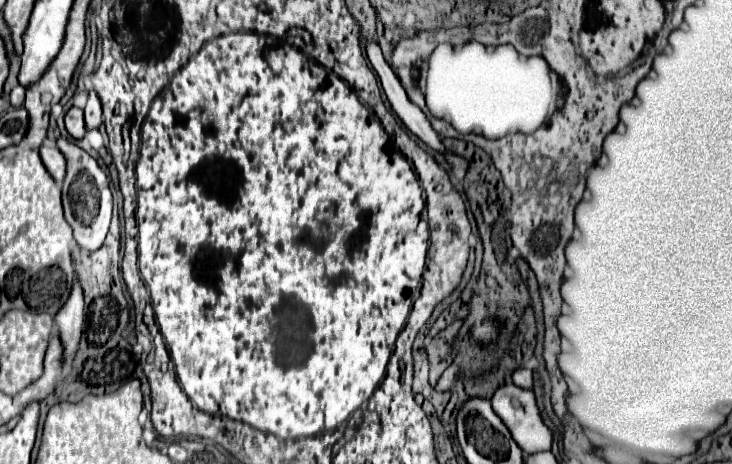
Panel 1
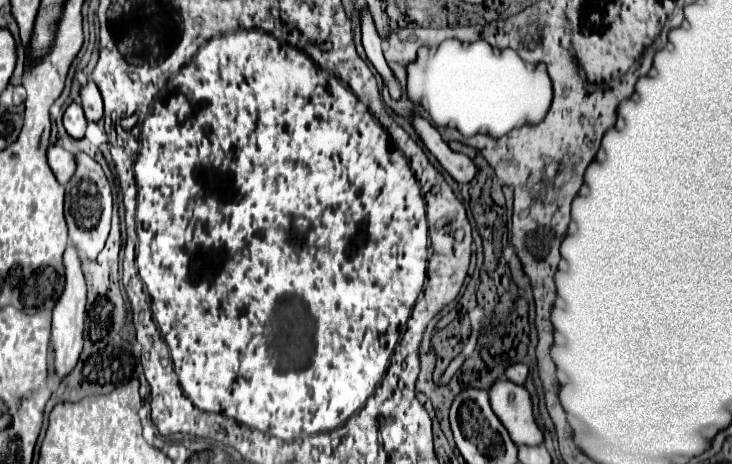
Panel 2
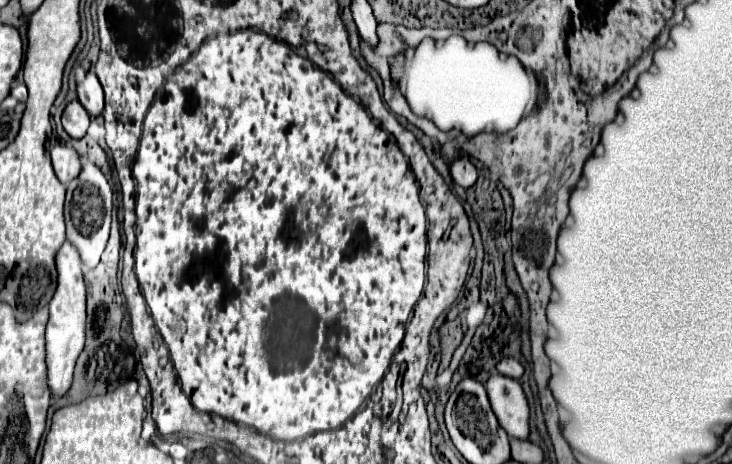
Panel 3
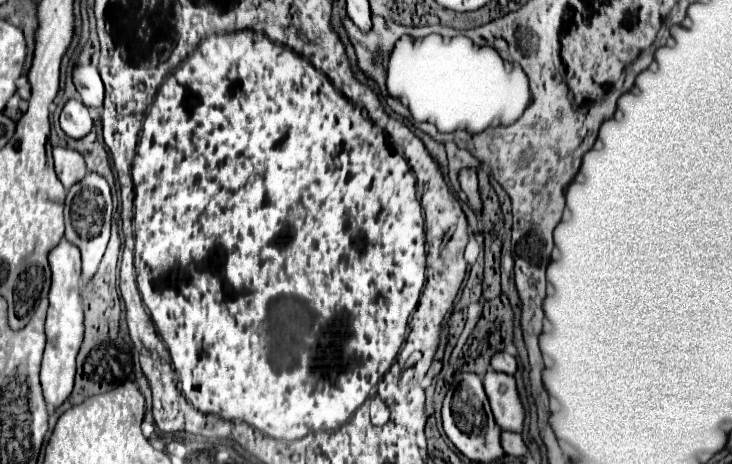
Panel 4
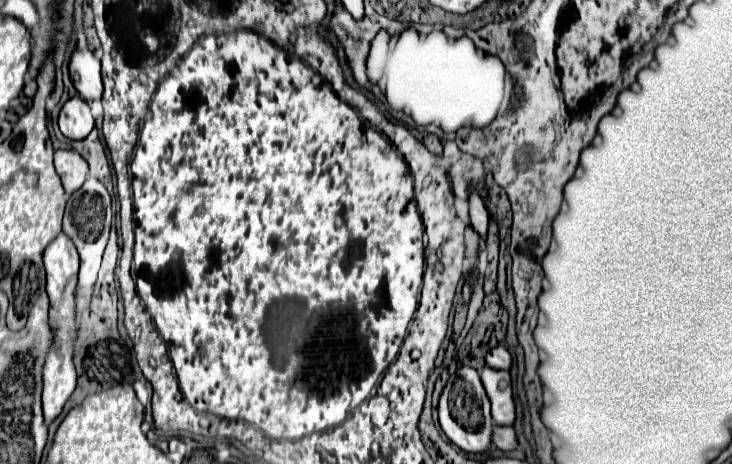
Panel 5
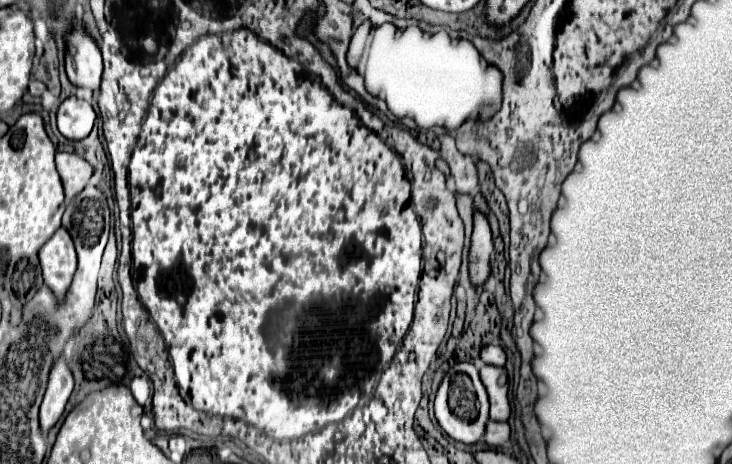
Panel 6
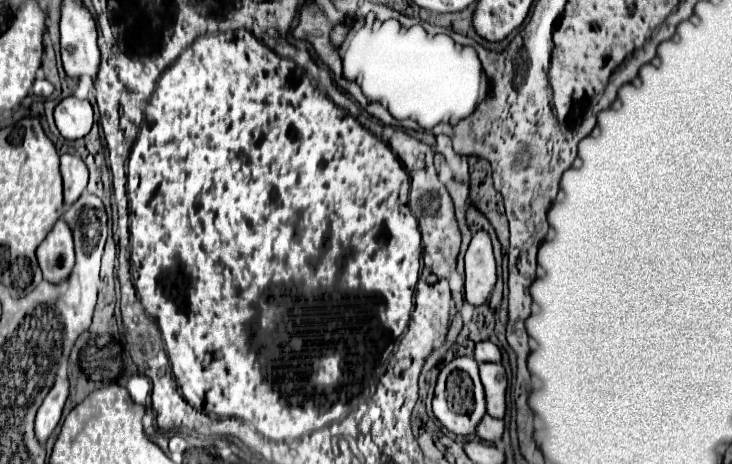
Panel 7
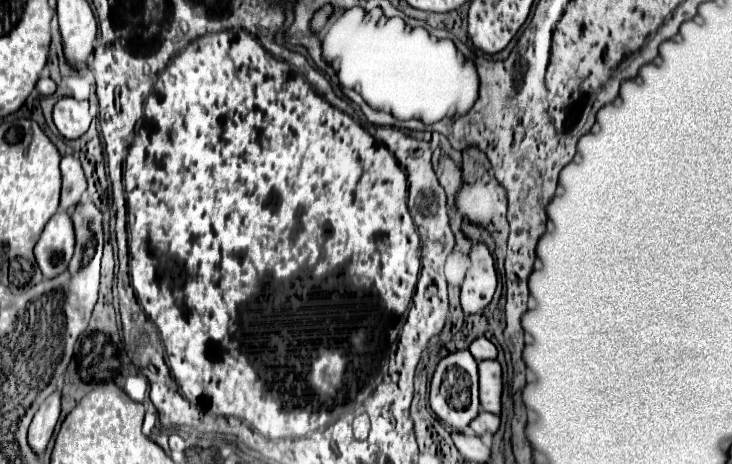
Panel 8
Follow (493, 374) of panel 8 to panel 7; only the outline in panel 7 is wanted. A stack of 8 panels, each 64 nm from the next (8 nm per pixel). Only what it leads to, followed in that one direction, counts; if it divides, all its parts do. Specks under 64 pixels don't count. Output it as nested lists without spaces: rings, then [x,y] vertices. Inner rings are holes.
[[[480,364],[482,384],[486,392],[486,410],[492,418],[504,418],[506,414],[506,372],[502,364]]]

